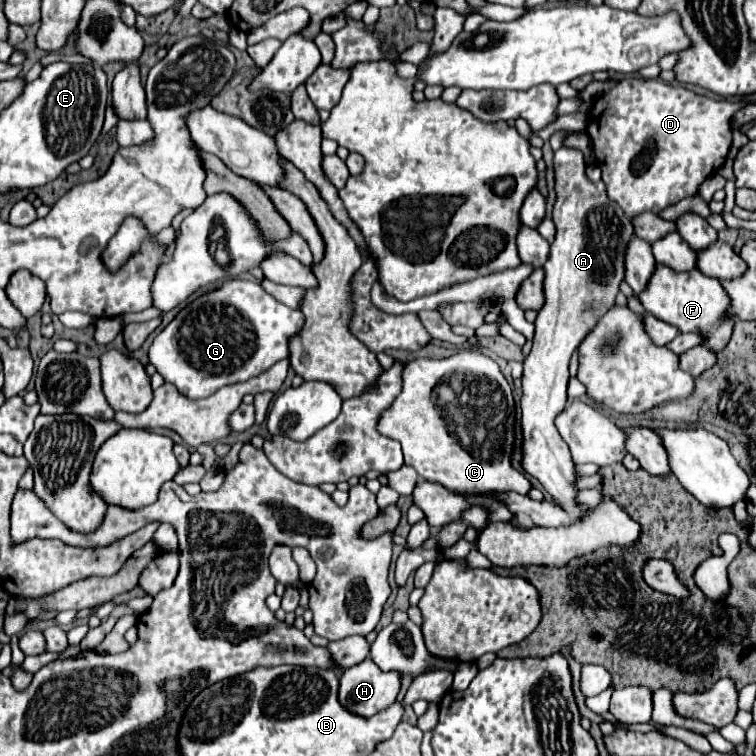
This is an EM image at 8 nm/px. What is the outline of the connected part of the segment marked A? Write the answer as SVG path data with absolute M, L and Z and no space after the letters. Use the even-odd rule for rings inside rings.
M566 148L554 152L554 170L556 170L556 204L554 204L554 224L556 224L556 238L550 244L550 260L544 264L544 306L538 310L536 316L536 336L532 344L532 352L524 360L524 376L522 376L522 432L524 432L524 458L522 466L528 474L540 480L550 496L574 518L580 522L588 506L576 500L578 488L576 482L580 480L576 474L576 464L572 462L568 444L562 440L554 426L554 418L564 410L566 404L566 386L568 386L568 362L574 350L582 344L582 340L590 334L590 330L598 324L598 320L616 304L616 296L620 292L620 282L624 280L624 258L630 240L634 238L632 220L626 218L622 208L606 196L602 180L592 182L584 174L584 154L578 148Z

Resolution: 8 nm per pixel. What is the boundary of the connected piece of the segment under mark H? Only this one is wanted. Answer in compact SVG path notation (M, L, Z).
M370 658L340 676L340 704L358 716L374 716L398 696L400 672L382 672Z

